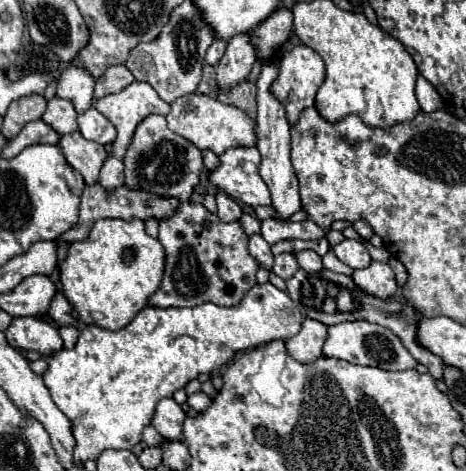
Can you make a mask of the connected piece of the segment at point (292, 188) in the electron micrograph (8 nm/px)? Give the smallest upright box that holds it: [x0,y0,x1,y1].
[256,63,300,219]

